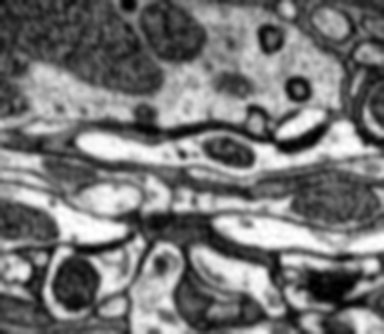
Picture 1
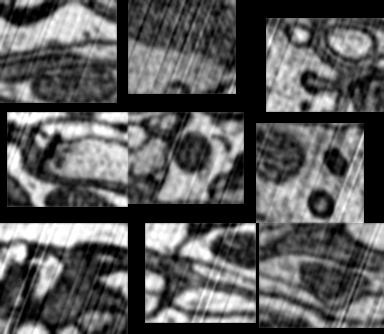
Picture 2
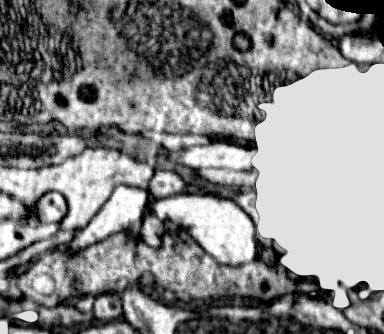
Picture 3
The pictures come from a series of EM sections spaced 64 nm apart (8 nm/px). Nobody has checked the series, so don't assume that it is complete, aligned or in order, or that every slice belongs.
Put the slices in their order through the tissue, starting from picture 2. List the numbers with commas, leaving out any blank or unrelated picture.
2, 1, 3

